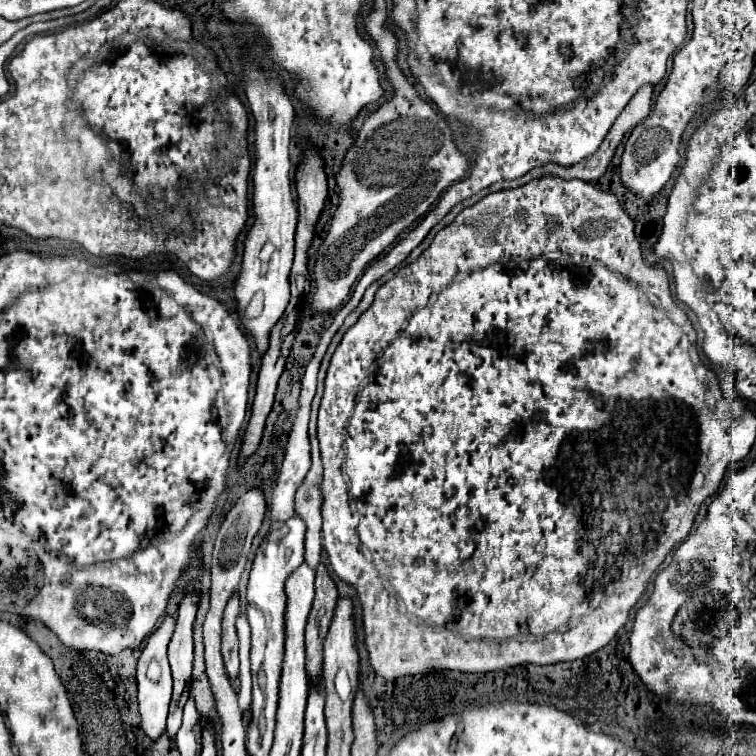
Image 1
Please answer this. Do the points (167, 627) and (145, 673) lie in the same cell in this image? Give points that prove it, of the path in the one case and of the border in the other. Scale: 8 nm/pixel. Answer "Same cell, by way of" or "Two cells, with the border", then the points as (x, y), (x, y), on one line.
Same cell, by way of (143, 667)

